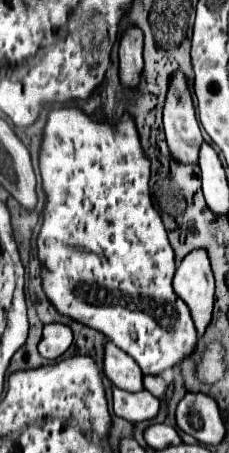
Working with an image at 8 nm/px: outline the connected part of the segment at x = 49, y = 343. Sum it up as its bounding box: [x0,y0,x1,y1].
[38,323,72,359]

